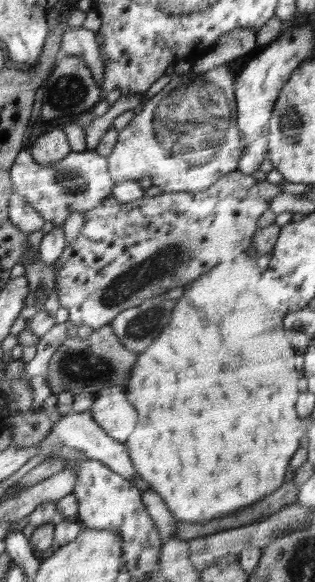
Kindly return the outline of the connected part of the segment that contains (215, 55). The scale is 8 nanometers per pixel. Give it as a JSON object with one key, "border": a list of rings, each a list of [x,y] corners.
{"border":[[[235,27],[217,40],[212,52],[196,61],[191,70],[179,75],[179,78],[183,79],[191,73],[195,75],[204,73],[225,64],[231,65],[231,62],[243,62],[257,48],[255,31],[250,28]]]}

